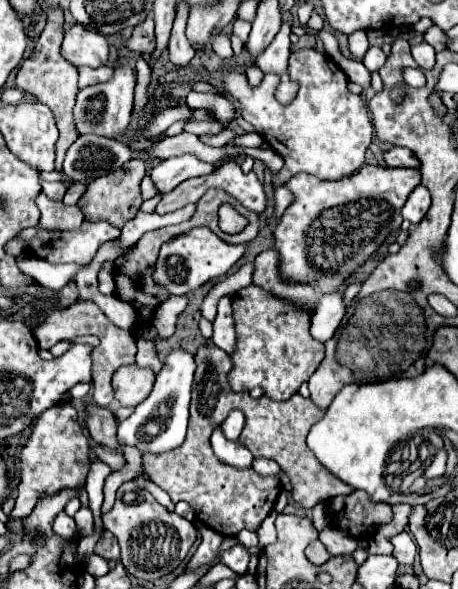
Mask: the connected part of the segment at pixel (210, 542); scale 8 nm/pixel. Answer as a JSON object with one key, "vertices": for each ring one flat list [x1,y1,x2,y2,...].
{"vertices":[[202,523,198,525,198,529,200,529,200,535,202,535,202,543,200,543,198,551,194,553,194,557,192,557,190,565,188,565,188,569,190,569,190,567,198,567,198,565,202,565,202,563,212,561,212,559,214,559,214,555,218,553,220,543,222,543,220,533,216,533,214,529,210,529,210,527,202,525]]}

